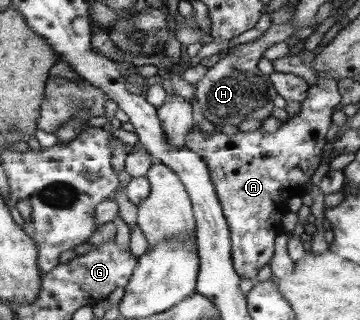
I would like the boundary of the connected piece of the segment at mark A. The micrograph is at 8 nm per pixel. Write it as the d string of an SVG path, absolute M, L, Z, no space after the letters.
M317 75L317 78L316 85L309 87L309 94L301 102L300 112L290 117L287 122L283 122L279 130L274 133L264 133L258 129L252 132L238 130L232 135L216 131L212 136L205 136L203 129L195 125L185 141L185 146L207 163L213 187L228 223L233 266L240 277L255 280L258 271L270 262L274 255L274 239L282 231L281 219L284 217L284 213L277 211L287 211L287 200L290 197L302 196L306 193L303 183L311 179L321 163L324 144L328 143L325 135L330 129L331 115L336 105L340 104L341 96L338 83L334 79L320 75Z

